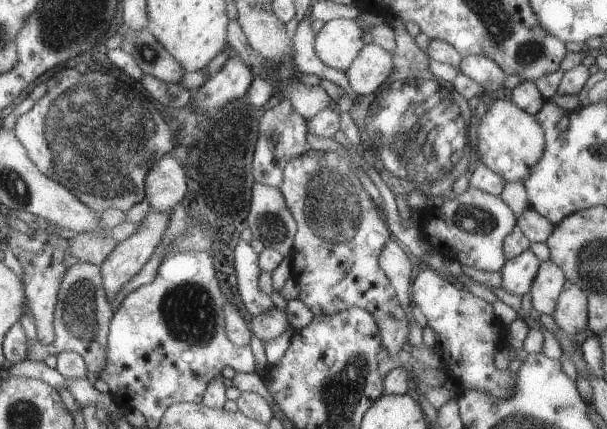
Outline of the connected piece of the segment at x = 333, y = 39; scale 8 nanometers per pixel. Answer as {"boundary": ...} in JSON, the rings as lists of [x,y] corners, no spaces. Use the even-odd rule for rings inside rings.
{"boundary":[[[330,20],[315,35],[316,53],[328,67],[346,71],[364,47],[364,34],[356,20]]]}

